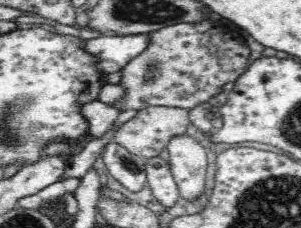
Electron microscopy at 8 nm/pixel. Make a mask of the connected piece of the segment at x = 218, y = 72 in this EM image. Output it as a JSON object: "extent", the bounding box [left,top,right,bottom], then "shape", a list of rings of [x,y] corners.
{"extent":[109,20,249,113],"shape":[[[217,20],[175,23],[147,36],[147,47],[119,71],[117,84],[123,88],[123,97],[109,103],[119,113],[129,109],[138,112],[151,106],[193,109],[225,92],[226,85],[235,82],[249,65],[249,46],[223,32]]]}

